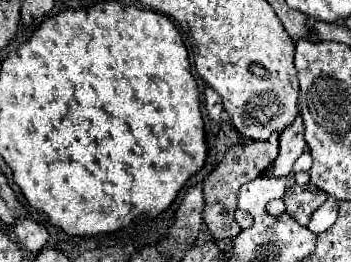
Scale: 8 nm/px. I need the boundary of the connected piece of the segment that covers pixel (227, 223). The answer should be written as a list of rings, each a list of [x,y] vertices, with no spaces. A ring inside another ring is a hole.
[[[271,134],[269,140],[249,140],[245,144],[229,146],[223,162],[215,168],[215,172],[209,174],[209,178],[203,184],[205,194],[205,210],[203,220],[209,228],[209,232],[215,238],[235,238],[241,232],[241,226],[235,222],[235,210],[237,210],[237,190],[245,184],[255,180],[263,174],[263,170],[269,170],[275,158],[279,156],[279,134]]]

